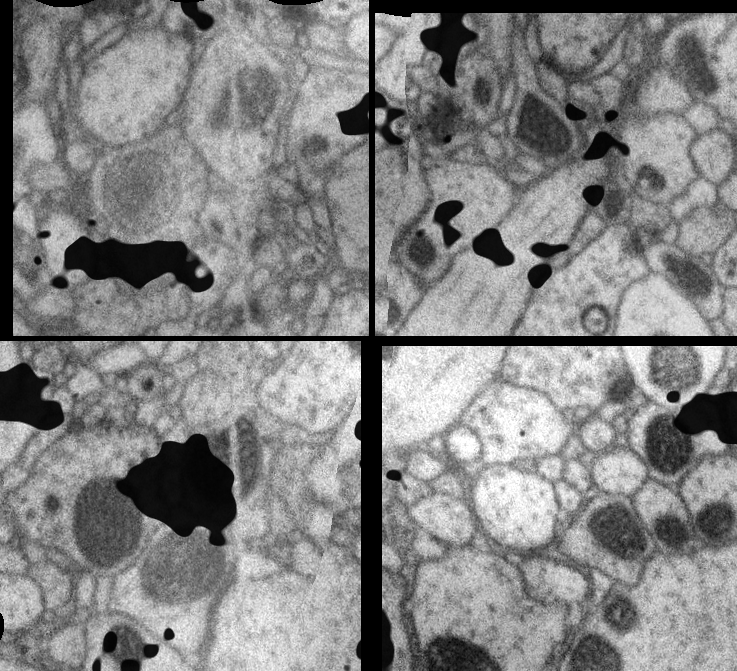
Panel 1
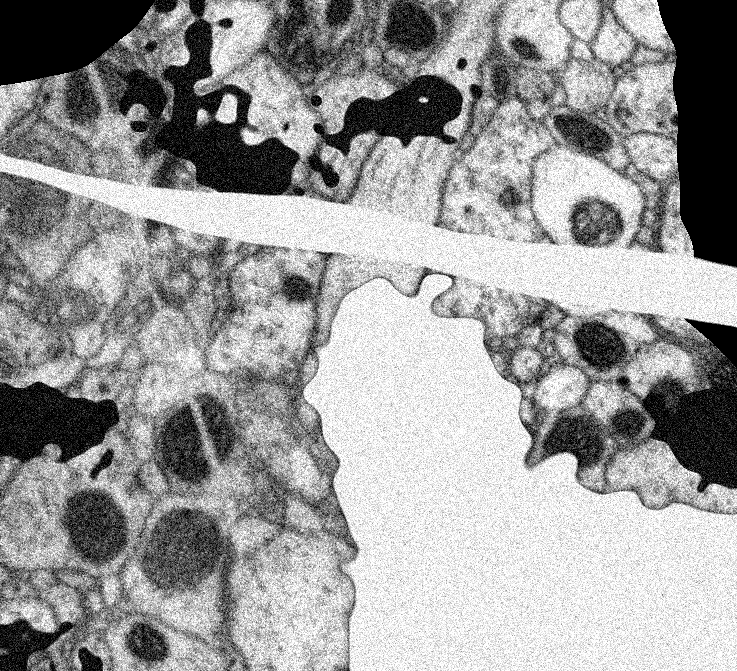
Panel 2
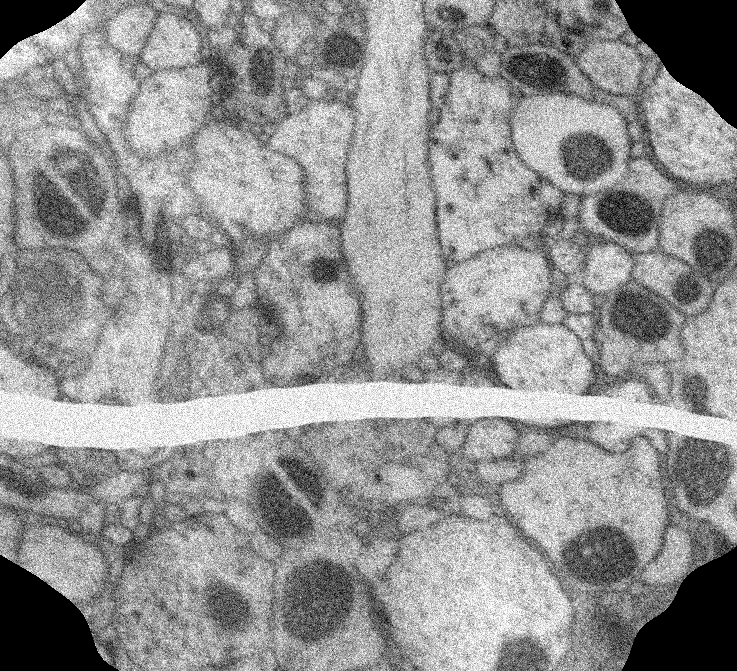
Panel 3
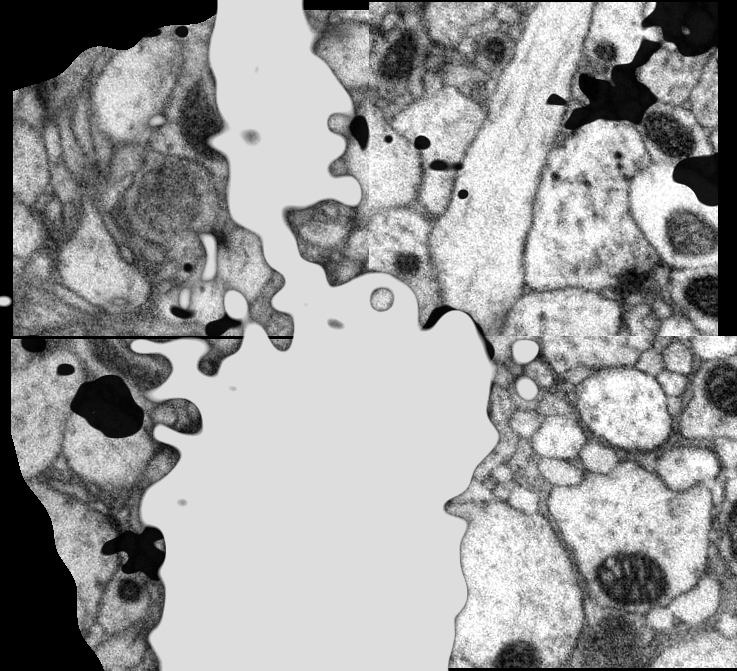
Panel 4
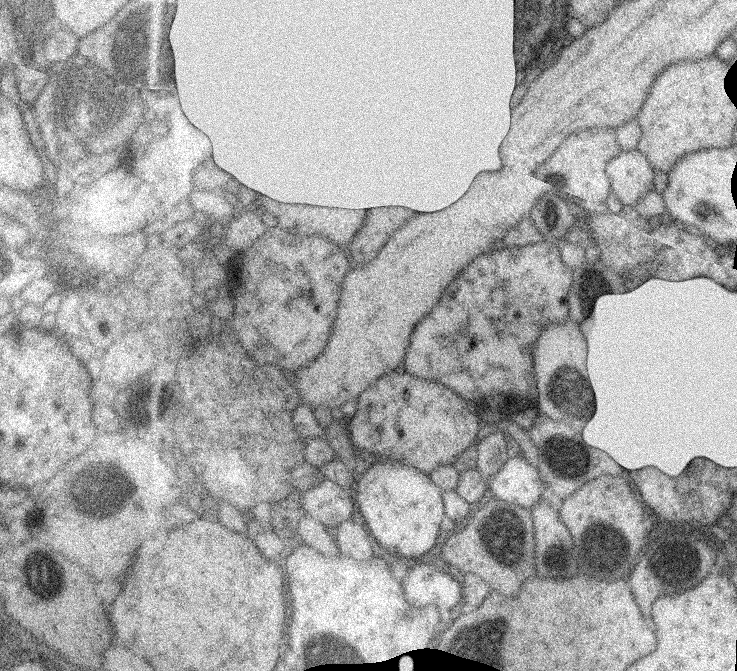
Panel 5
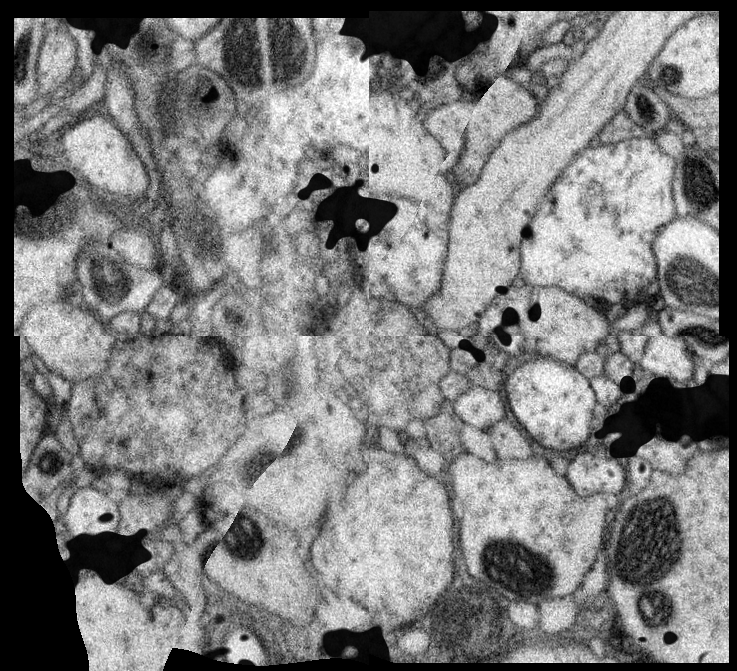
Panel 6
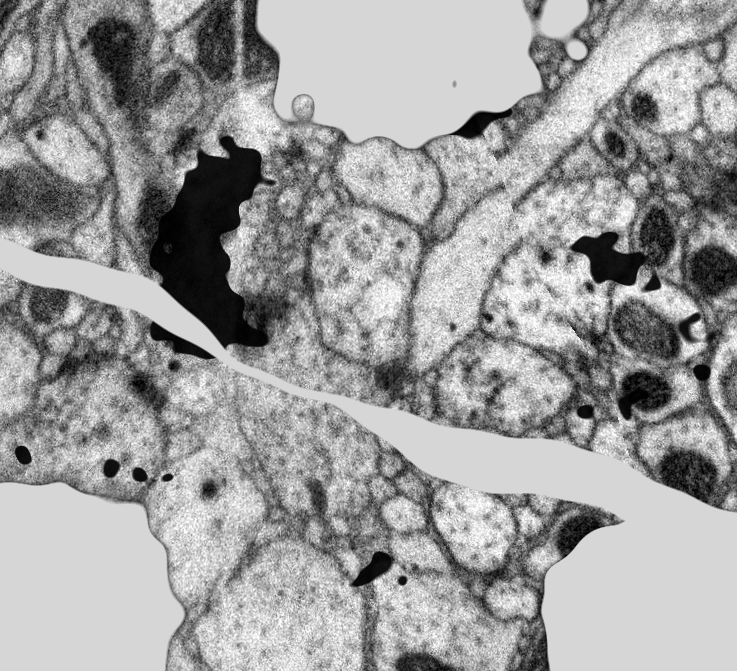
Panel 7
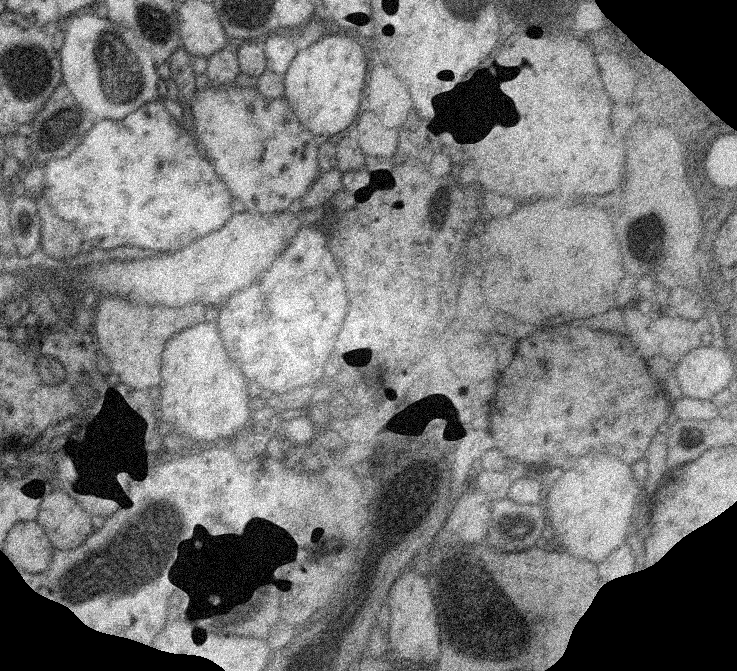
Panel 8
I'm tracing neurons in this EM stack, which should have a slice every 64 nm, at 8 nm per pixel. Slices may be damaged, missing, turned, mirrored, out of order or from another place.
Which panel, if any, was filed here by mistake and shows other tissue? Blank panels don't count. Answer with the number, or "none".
none

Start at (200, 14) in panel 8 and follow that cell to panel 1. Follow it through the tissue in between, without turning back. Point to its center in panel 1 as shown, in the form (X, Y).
(622, 472)

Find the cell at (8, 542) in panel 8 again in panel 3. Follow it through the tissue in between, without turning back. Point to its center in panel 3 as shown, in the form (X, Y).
(128, 29)

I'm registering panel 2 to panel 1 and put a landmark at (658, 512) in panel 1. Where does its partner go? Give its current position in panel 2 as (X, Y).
(607, 407)

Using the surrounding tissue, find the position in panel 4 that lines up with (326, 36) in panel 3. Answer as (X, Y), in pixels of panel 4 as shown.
(482, 30)

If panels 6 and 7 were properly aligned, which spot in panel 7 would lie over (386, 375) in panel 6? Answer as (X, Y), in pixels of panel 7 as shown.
(317, 462)

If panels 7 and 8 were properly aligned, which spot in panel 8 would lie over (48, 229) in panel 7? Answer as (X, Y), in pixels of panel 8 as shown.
(488, 571)

